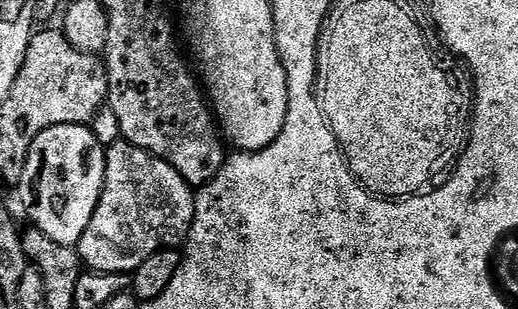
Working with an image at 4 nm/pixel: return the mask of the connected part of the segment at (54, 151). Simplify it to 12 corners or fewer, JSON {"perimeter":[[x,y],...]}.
{"perimeter":[[55,124],[24,164],[34,223],[78,245],[100,200],[106,147]]}

